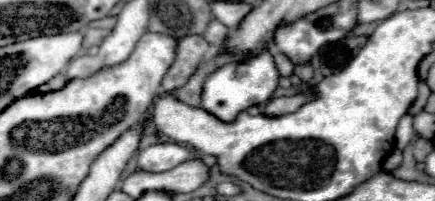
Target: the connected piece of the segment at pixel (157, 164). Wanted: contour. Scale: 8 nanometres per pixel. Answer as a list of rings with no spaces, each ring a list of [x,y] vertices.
[[[164,142],[164,144],[152,144],[144,150],[138,152],[136,158],[136,170],[142,172],[166,172],[186,160],[194,158],[188,148],[178,146],[174,142]]]

